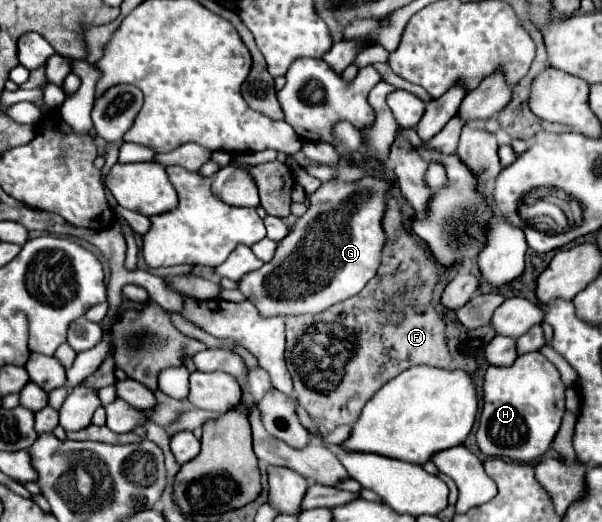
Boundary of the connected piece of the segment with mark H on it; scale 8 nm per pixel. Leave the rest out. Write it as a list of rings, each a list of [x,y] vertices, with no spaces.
[[[530,352],[526,356],[518,356],[512,366],[490,366],[484,378],[484,410],[478,420],[476,444],[488,456],[500,456],[512,462],[532,462],[542,456],[550,442],[554,440],[562,416],[564,416],[564,398],[566,386],[562,384],[558,368],[550,364],[540,352]]]

